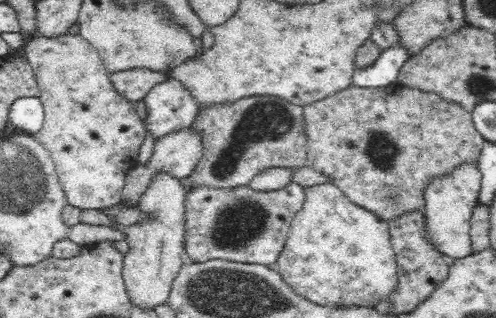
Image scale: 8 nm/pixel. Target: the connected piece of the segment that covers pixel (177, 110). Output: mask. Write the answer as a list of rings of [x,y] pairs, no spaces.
[[[169,77],[162,84],[154,86],[144,102],[148,111],[145,126],[156,139],[189,128],[203,108],[202,101],[192,93],[192,89],[176,77]]]

